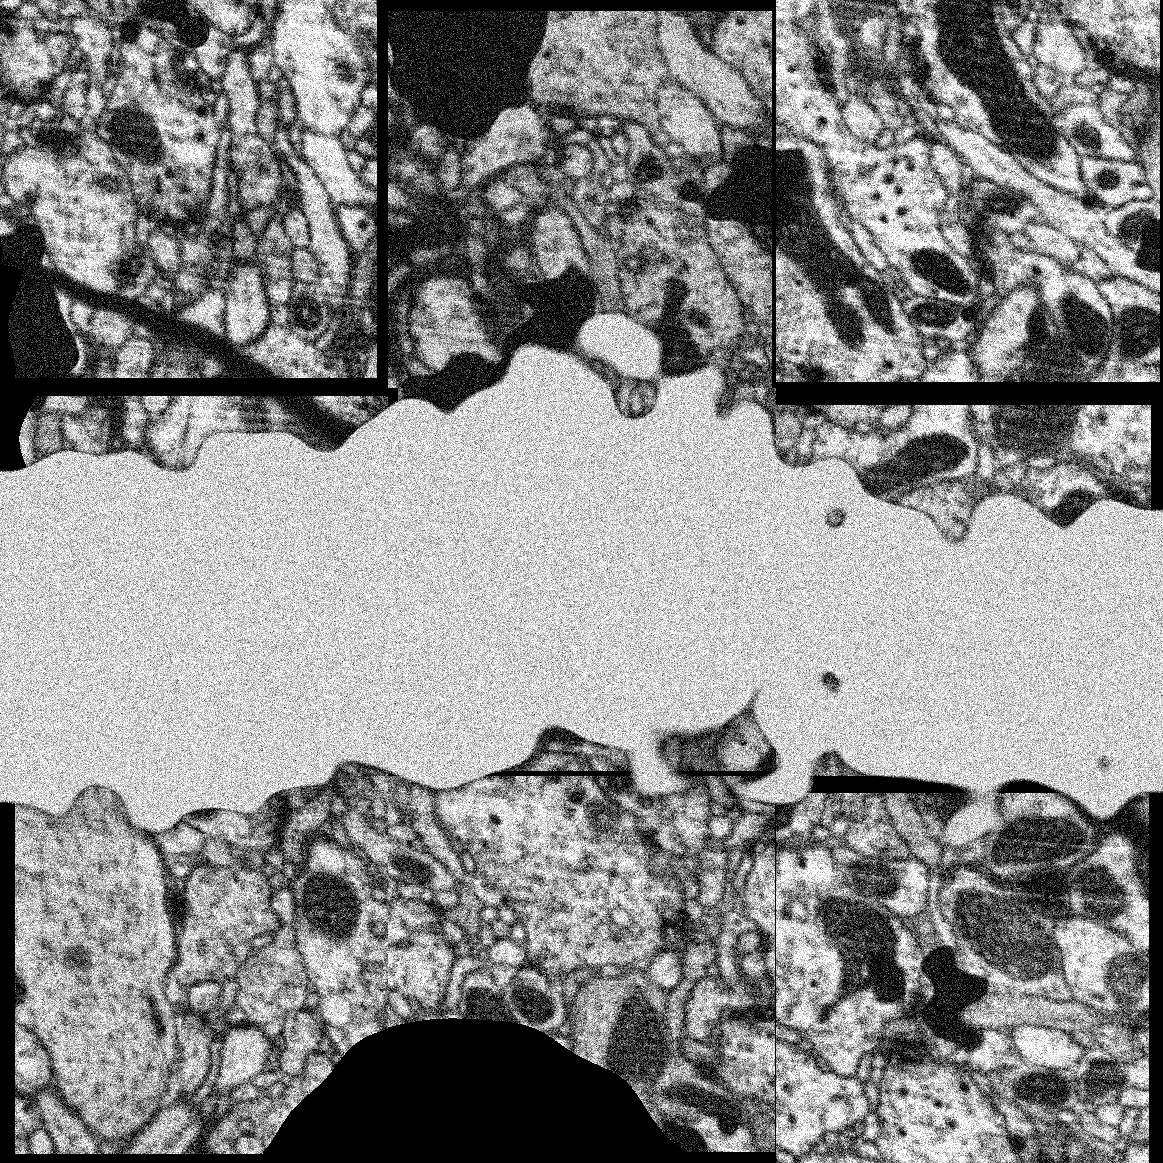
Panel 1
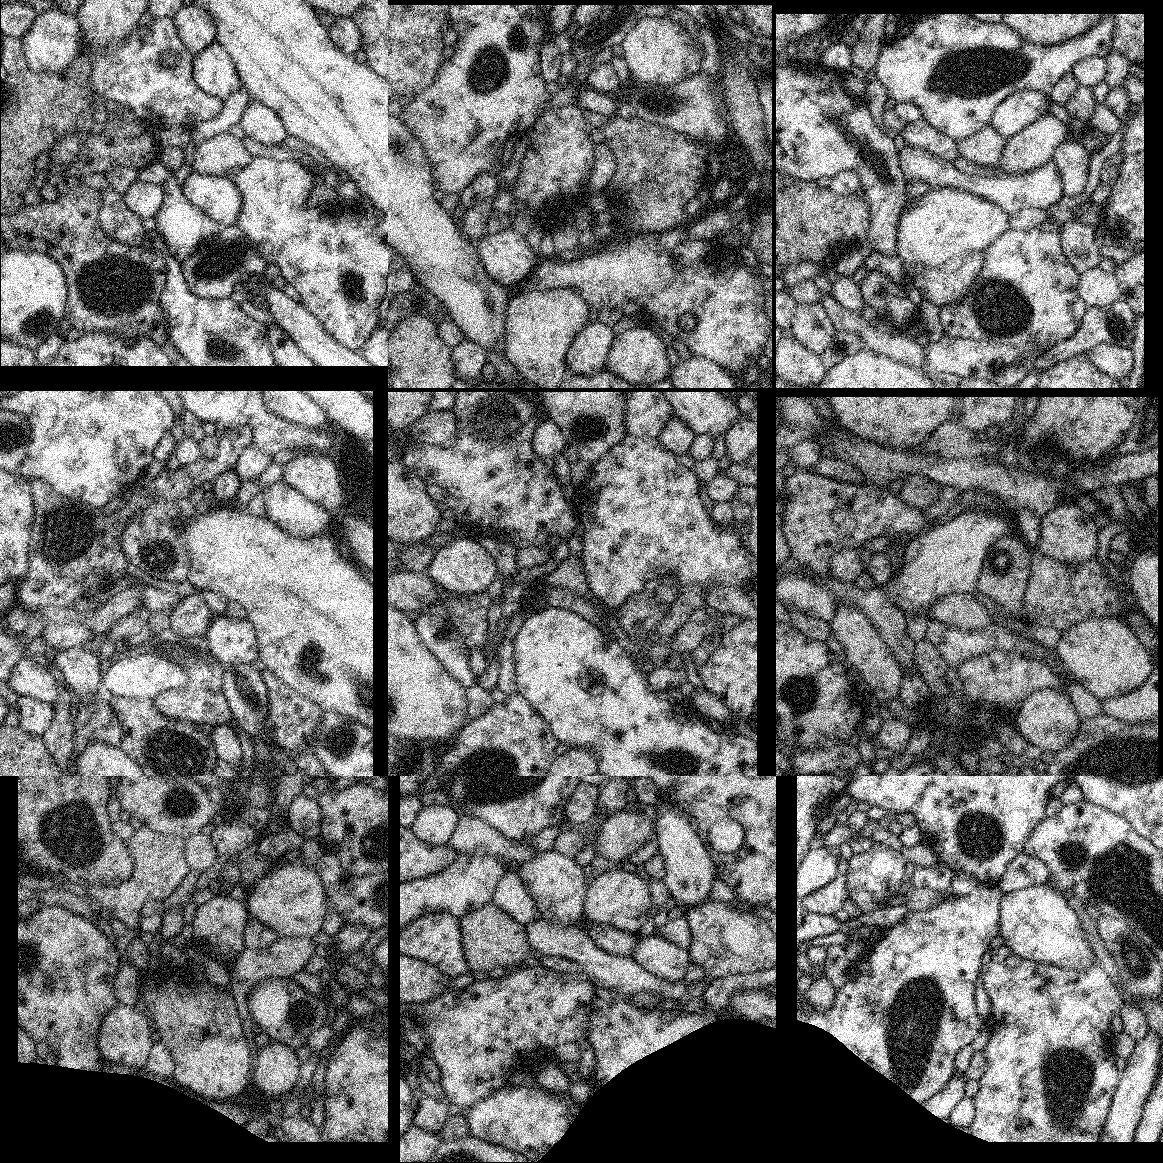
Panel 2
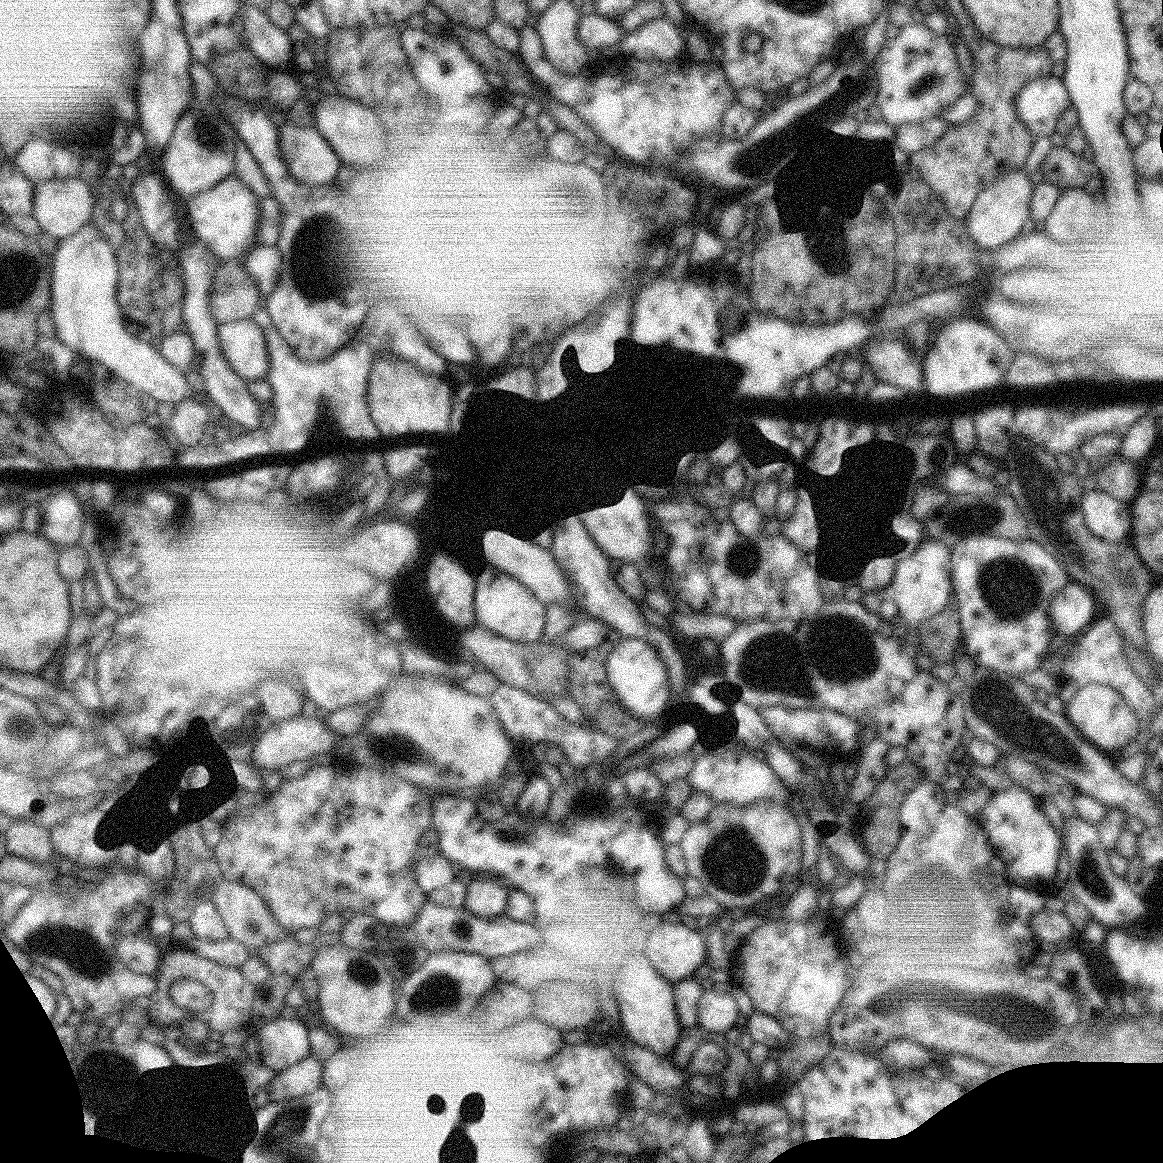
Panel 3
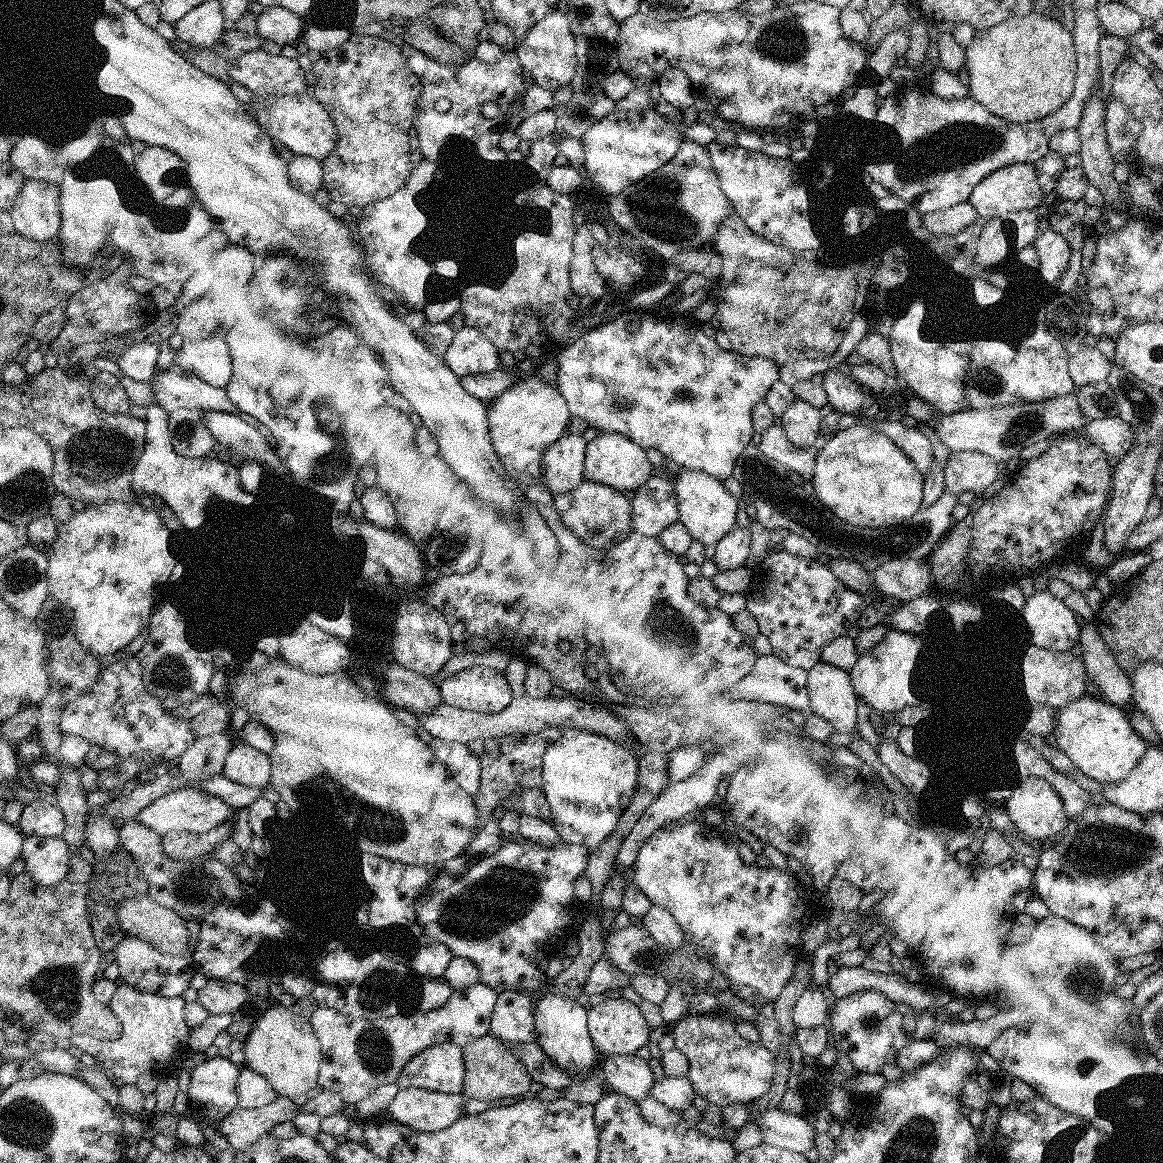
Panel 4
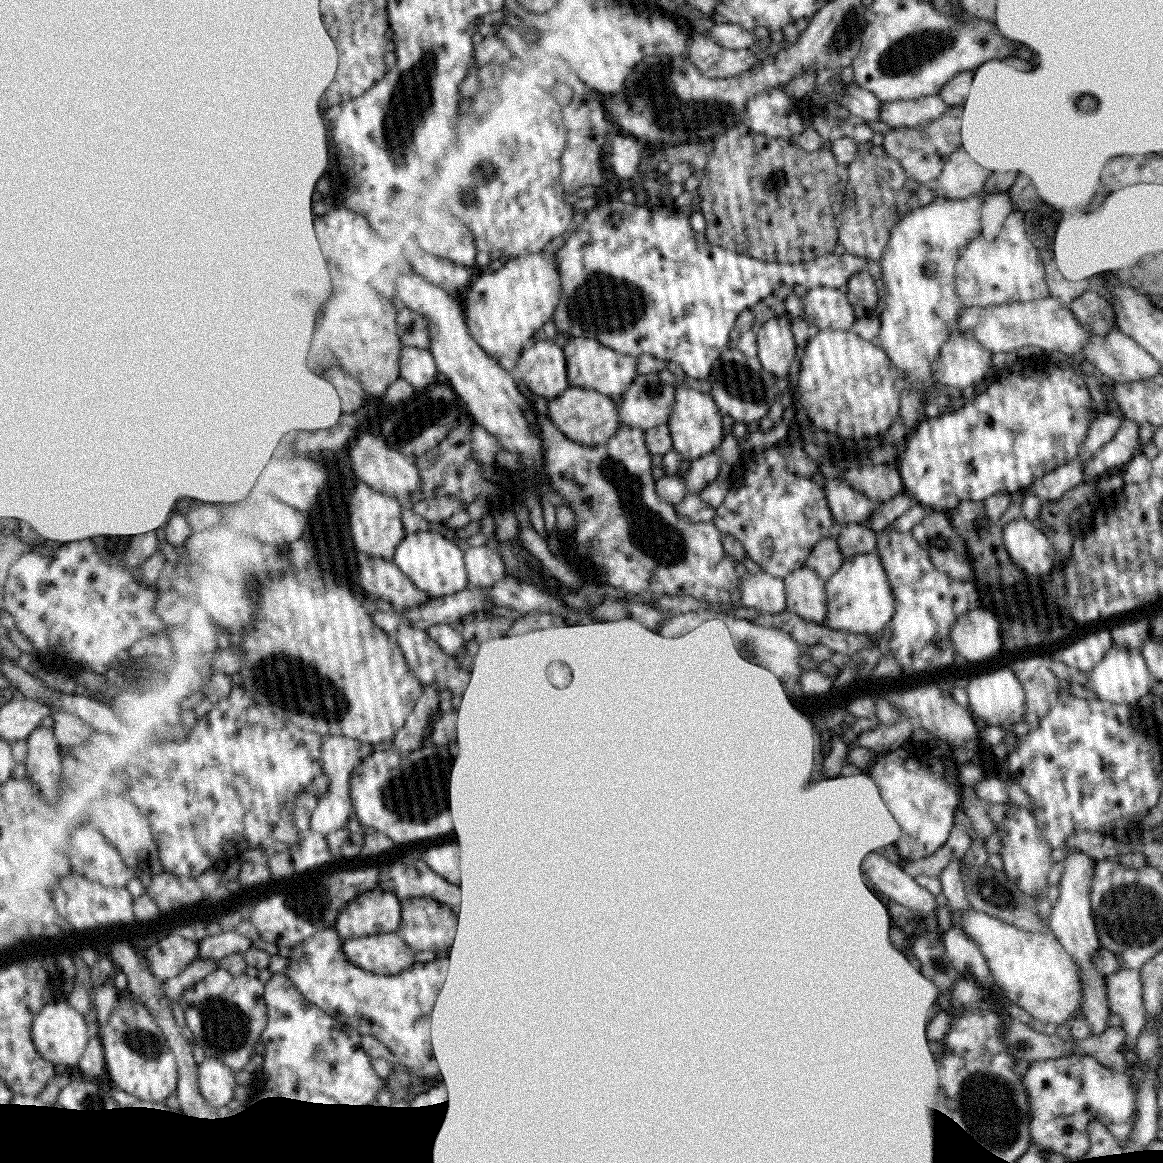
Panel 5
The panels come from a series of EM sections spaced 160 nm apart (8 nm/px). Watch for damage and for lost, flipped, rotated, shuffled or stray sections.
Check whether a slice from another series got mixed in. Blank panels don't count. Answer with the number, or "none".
1

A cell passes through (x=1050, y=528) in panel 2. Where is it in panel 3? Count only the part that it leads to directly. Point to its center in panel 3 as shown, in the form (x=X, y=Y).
(x=1104, y=517)

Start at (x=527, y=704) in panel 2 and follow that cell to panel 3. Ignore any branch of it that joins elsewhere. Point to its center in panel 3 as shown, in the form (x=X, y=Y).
(x=546, y=860)

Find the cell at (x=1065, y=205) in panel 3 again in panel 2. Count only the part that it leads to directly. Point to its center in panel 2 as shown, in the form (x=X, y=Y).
(x=1070, y=158)

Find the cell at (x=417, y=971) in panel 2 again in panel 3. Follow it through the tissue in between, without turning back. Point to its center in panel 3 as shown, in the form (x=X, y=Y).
(x=532, y=1041)

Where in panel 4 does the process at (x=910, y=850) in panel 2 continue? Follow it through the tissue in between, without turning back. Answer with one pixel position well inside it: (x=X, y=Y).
(x=866, y=1026)

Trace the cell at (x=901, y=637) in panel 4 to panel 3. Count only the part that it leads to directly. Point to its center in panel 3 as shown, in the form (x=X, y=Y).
(x=923, y=585)

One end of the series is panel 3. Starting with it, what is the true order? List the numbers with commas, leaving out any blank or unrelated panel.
3, 5, 4, 2

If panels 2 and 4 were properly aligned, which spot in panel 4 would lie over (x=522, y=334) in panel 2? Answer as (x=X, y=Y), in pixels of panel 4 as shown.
(x=495, y=436)

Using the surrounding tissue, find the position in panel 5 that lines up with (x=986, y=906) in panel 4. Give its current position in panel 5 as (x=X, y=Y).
(x=944, y=780)

